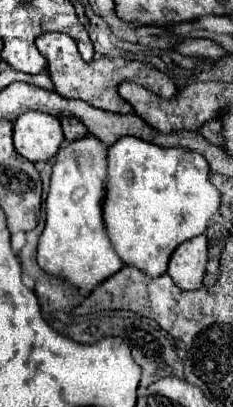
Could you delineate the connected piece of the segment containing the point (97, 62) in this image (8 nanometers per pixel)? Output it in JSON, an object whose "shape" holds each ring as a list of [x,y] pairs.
{"shape":[[[46,32],[46,34],[40,34],[36,38],[36,46],[40,50],[40,54],[48,60],[48,74],[50,74],[50,80],[54,84],[54,90],[62,96],[62,98],[80,98],[88,104],[92,104],[94,108],[100,108],[100,110],[108,110],[108,112],[118,112],[118,114],[130,114],[132,112],[132,106],[122,100],[118,96],[118,86],[122,82],[134,82],[134,84],[140,84],[142,88],[158,94],[160,98],[174,98],[176,96],[176,86],[174,82],[158,72],[156,68],[152,68],[150,64],[144,64],[144,62],[136,62],[136,60],[108,60],[108,58],[94,58],[92,62],[84,62],[80,58],[80,52],[78,52],[78,46],[76,42],[68,36],[68,34],[62,34],[62,32]]]}

